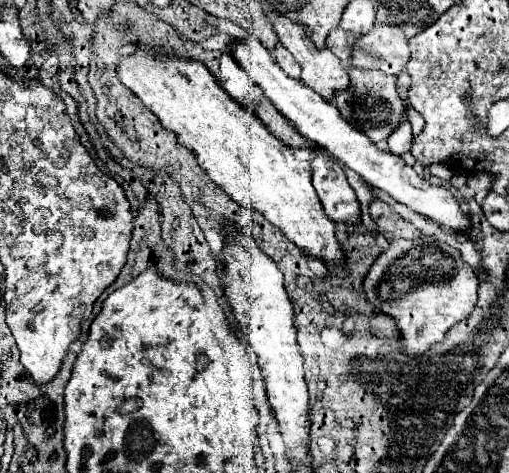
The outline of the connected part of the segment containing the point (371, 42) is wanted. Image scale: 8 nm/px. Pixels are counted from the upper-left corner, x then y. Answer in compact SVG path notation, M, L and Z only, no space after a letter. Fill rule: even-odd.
M376 23L370 35L358 37L350 63L358 69L378 69L388 75L398 75L408 59L410 49L404 31Z

